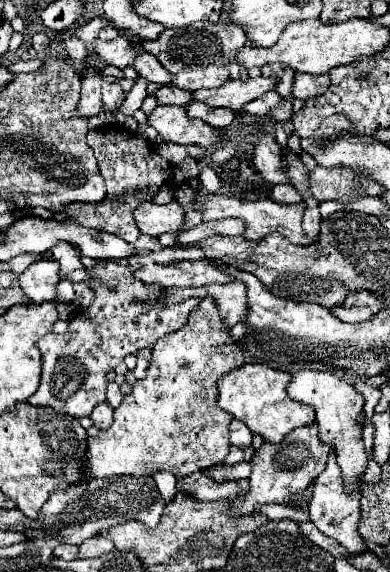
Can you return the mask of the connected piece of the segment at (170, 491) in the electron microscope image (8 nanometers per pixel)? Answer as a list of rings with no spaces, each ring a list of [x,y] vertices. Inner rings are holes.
[[[156,473],[154,475],[154,481],[156,481],[156,487],[158,487],[158,491],[160,491],[160,495],[162,495],[162,499],[164,499],[164,503],[170,503],[172,501],[172,497],[176,495],[176,477],[172,477],[172,475],[168,475],[168,473]]]

